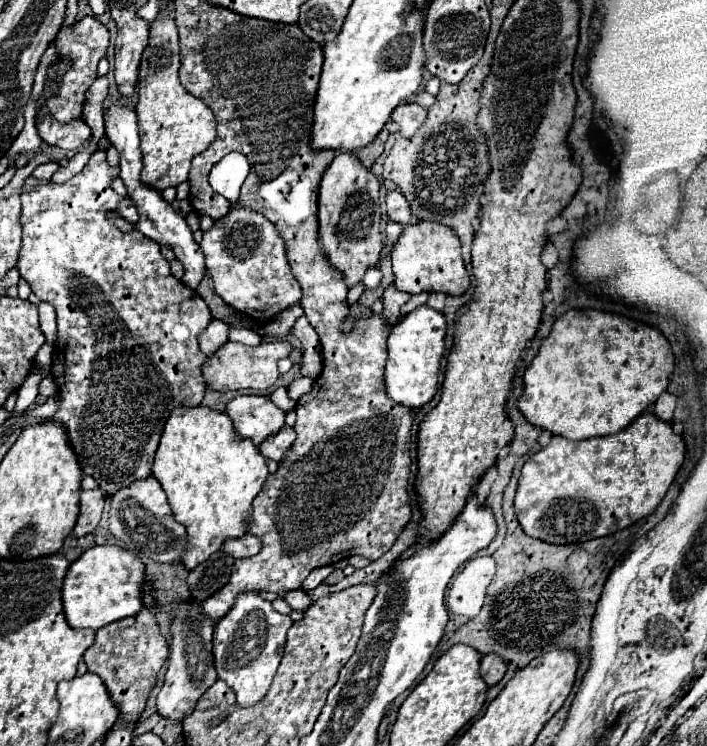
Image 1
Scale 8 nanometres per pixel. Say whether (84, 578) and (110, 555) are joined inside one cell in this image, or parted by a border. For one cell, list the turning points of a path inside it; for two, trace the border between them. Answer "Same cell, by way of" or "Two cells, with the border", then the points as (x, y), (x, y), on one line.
Same cell, by way of (100, 573)

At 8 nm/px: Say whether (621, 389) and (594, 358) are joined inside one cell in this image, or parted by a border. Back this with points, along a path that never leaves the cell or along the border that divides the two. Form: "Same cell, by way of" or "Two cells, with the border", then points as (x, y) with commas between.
Same cell, by way of (607, 375)

